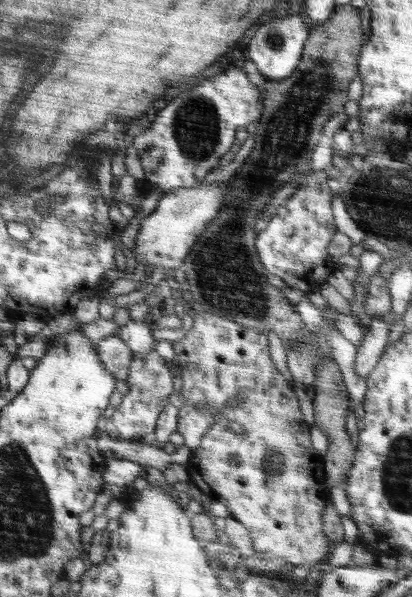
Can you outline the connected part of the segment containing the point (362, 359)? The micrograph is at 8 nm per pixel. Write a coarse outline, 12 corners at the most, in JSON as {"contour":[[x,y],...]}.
{"contour":[[373,317],[357,346],[355,371],[363,379],[388,345],[387,323]]}

